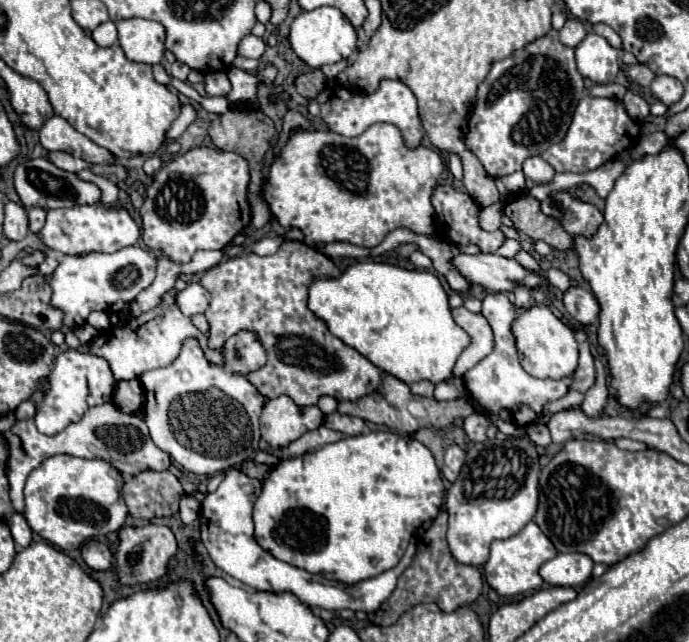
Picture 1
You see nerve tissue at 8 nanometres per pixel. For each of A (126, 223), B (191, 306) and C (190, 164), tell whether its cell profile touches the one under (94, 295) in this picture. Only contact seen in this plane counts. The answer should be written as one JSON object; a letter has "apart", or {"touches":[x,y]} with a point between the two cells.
{"A":{"touches":[102,252]},"B":"apart","C":{"touches":[150,250]}}

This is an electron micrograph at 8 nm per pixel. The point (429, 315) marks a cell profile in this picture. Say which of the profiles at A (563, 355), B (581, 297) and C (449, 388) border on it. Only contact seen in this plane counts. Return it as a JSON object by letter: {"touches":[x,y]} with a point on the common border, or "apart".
{"A":"apart","B":"apart","C":{"touches":[443,380]}}

